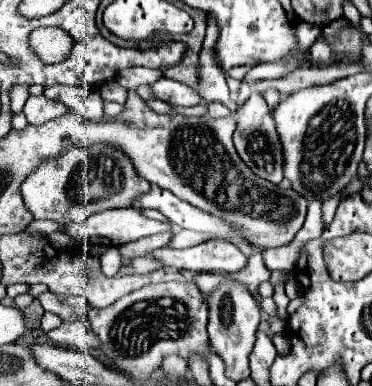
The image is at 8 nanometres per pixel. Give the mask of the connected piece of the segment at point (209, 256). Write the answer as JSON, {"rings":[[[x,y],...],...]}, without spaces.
{"rings":[[[211,239],[189,249],[163,247],[147,253],[147,257],[161,261],[163,267],[189,273],[201,273],[201,271],[235,273],[247,265],[247,257],[239,251],[239,247],[233,247],[233,243],[221,239]]]}

